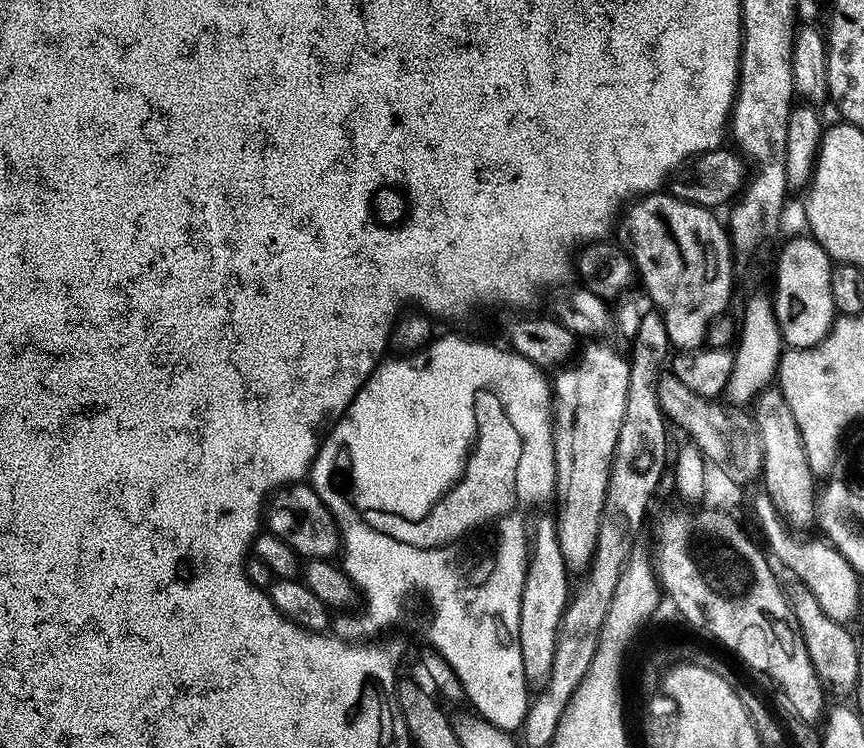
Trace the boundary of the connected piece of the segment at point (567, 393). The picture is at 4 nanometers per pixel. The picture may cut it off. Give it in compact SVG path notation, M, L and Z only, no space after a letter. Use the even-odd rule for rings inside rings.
M592 342L584 353L579 353L577 364L569 363L561 367L554 376L554 471L556 473L555 495L560 495L560 545L565 562L573 573L583 573L589 567L595 554L599 536L599 520L602 518L603 507L606 506L608 484L611 482L613 460L619 435L622 434L626 418L627 396L630 390L632 365L624 360L608 344Z

